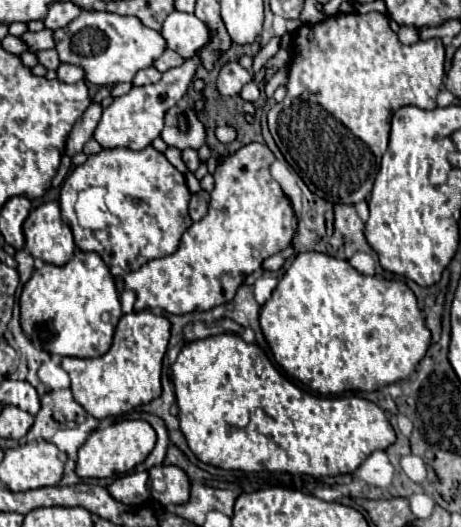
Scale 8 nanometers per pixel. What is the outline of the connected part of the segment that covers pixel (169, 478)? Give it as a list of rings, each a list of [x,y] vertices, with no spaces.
[[[154,466],[148,470],[152,482],[152,498],[162,506],[184,504],[190,498],[190,478],[178,466]]]

